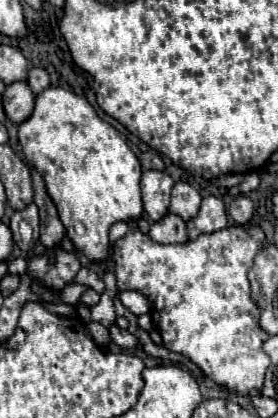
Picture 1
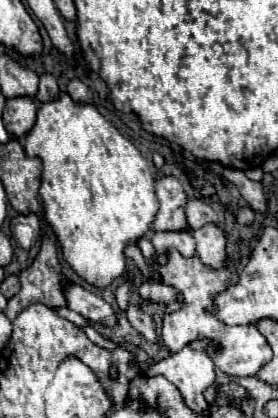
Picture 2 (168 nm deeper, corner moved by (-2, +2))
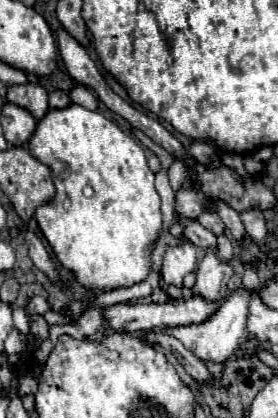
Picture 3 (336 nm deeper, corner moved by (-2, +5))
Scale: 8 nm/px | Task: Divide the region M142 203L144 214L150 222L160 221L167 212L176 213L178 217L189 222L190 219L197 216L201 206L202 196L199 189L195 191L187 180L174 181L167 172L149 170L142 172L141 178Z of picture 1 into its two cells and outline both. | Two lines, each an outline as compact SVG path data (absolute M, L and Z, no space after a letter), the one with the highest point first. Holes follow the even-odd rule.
M164 171L142 172L142 203L144 214L151 223L160 221L167 214L174 182L174 179Z
M178 180L174 182L170 193L168 212L176 213L178 217L189 222L190 219L197 216L201 201L202 196L199 189L195 191L195 189L187 183L187 180Z

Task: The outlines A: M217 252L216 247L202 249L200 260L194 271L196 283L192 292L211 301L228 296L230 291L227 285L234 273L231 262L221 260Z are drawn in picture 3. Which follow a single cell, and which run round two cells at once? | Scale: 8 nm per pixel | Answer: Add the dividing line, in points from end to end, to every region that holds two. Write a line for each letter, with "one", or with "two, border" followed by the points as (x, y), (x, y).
A: one

